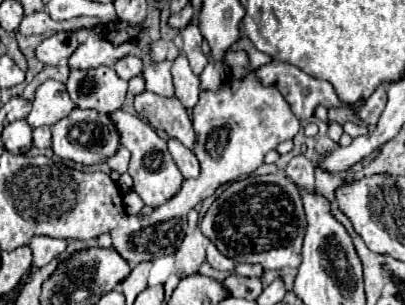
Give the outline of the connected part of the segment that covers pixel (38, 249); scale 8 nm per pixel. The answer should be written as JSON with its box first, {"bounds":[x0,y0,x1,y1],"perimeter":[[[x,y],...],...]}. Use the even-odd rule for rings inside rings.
{"bounds":[29,237,67,267],"perimeter":[[[33,237],[29,243],[29,249],[33,253],[33,265],[43,267],[49,261],[53,261],[63,249],[67,247],[65,239],[53,239],[53,237]]]}

